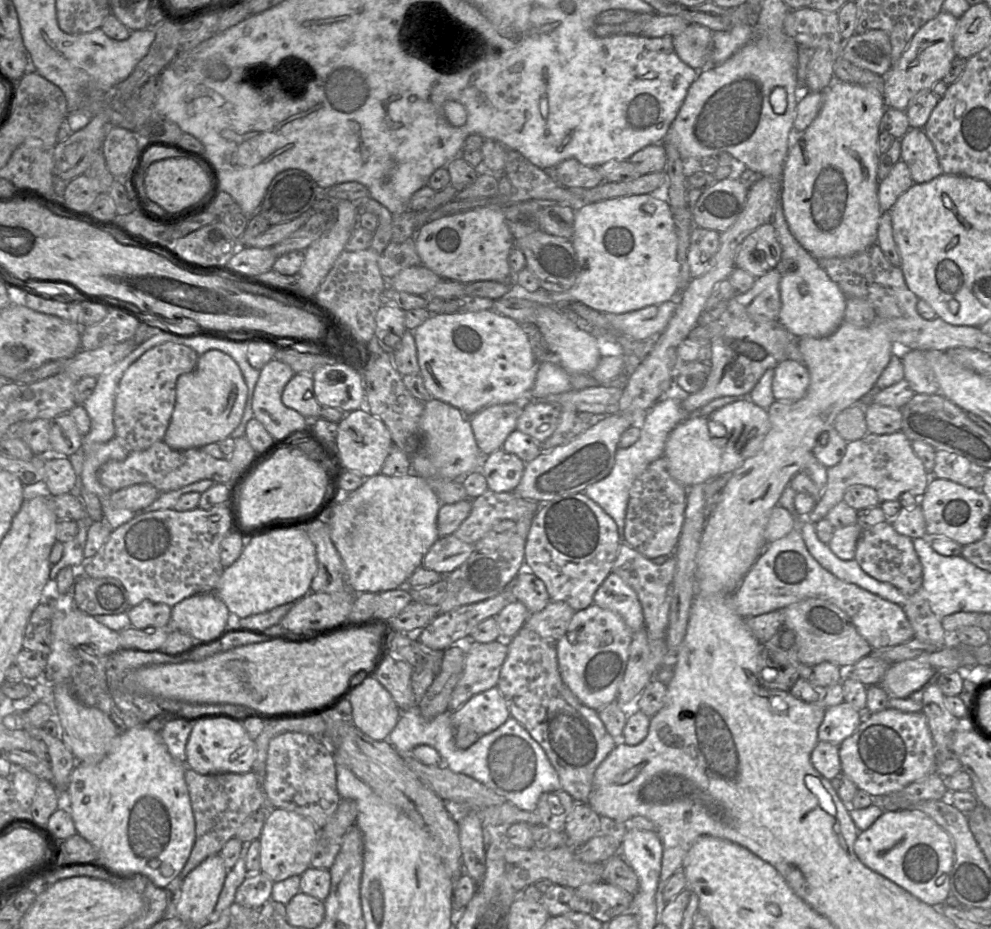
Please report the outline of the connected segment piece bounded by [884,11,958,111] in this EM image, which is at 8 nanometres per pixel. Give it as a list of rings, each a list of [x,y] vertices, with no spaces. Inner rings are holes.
[[[941,11],[929,20],[912,37],[899,60],[885,76],[884,100],[886,107],[906,111],[913,98],[922,90],[943,80],[951,63],[957,57],[953,48],[954,31],[958,19],[951,13]]]

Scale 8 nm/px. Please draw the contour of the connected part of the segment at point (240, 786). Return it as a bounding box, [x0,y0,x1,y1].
[164,767,266,899]

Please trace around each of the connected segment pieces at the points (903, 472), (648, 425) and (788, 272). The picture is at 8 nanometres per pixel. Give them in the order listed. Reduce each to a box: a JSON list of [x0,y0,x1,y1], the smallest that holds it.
[[803,430,931,523],[583,395,749,543],[771,195,846,338]]

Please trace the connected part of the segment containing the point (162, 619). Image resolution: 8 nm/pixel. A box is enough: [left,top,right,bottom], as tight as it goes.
[127,600,172,629]

